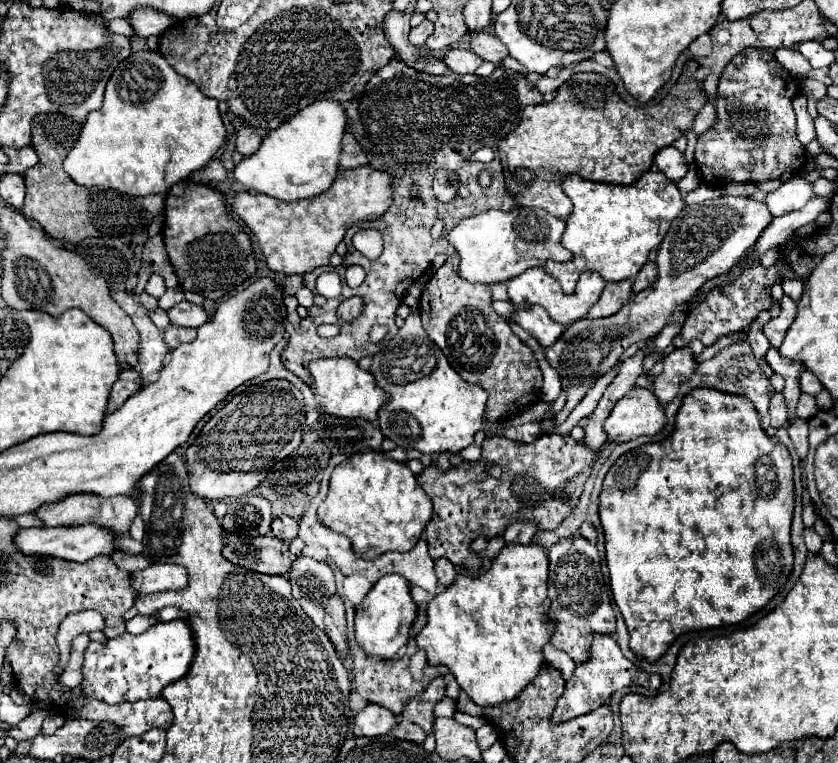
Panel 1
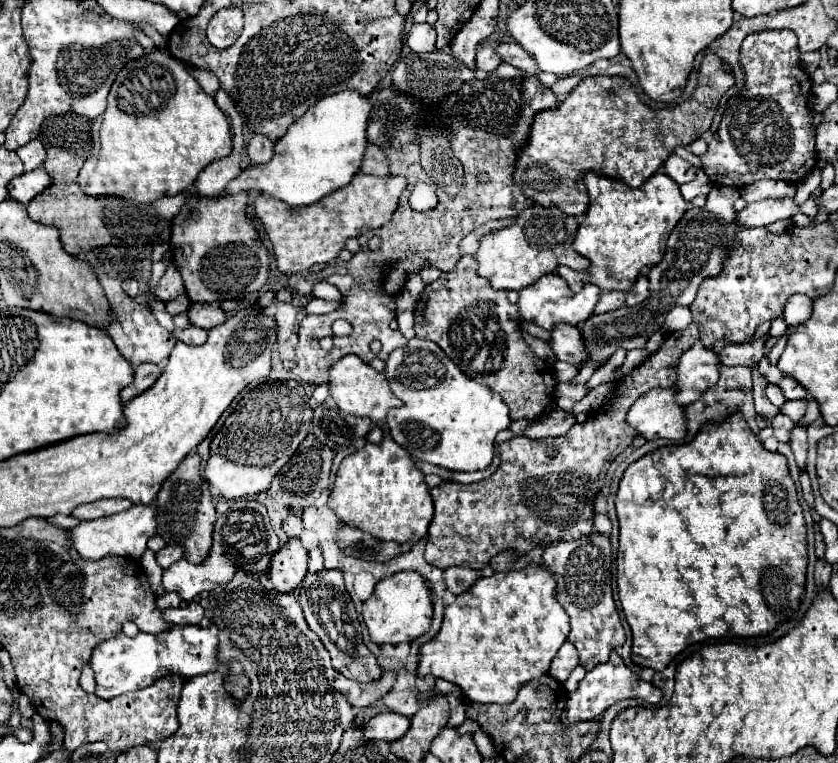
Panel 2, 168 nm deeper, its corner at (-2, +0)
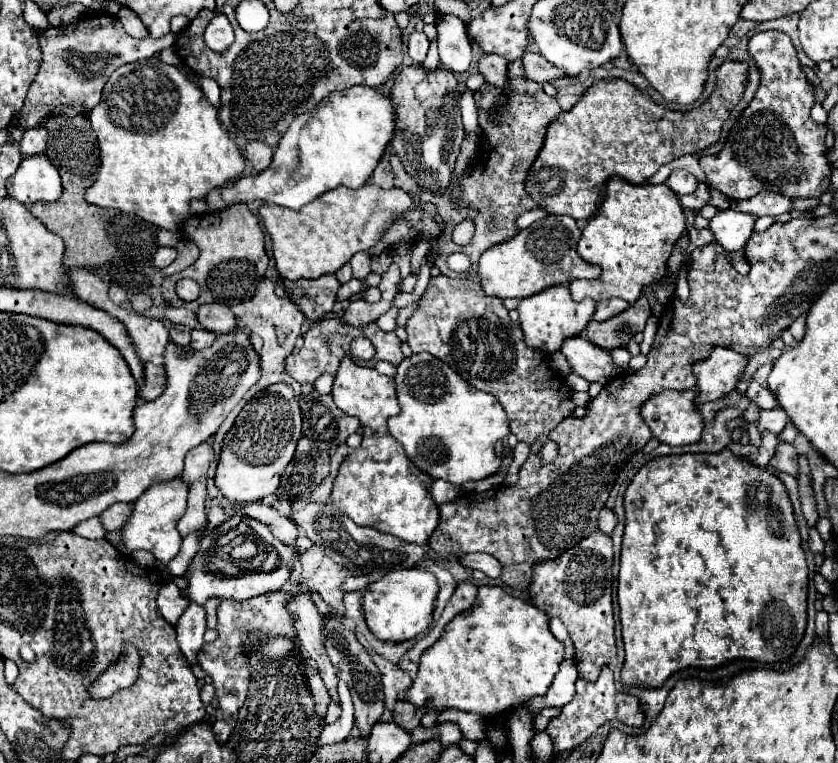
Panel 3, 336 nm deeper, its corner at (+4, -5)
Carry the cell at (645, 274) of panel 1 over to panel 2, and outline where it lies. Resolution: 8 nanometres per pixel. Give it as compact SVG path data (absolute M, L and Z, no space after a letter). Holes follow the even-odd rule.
M640 277L640 279L632 285L632 289L626 293L626 301L628 301L628 305L638 305L638 303L642 303L646 297L648 297L648 279L646 279L646 277Z

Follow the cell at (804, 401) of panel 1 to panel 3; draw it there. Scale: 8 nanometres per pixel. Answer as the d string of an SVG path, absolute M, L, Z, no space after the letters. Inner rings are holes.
M774 408L774 410L762 410L756 426L758 426L760 434L764 434L766 430L772 434L780 434L784 430L786 422L788 422L788 416L784 416L784 412L780 412L780 408Z

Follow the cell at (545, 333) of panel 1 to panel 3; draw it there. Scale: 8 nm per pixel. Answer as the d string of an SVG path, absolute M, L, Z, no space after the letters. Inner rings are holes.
M568 338L562 346L562 354L568 358L574 374L582 376L588 382L608 384L608 380L618 374L618 368L612 362L610 354L600 352L600 348L590 344L586 338Z

